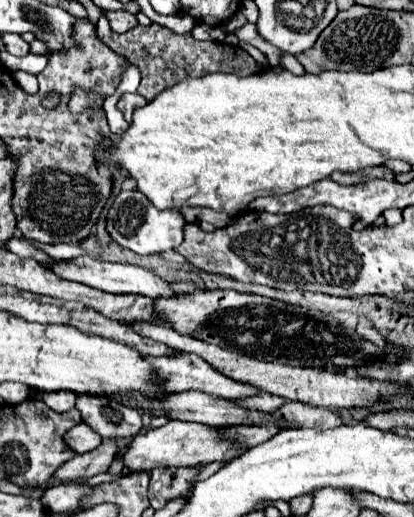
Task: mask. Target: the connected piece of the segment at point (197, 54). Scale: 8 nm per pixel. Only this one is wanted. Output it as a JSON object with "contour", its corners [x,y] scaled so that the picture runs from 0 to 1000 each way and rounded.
{"contour":[[[246,31],[234,44],[234,68],[263,95],[316,114],[326,126],[336,126],[345,153],[341,153],[331,180],[345,184],[355,195],[365,195],[389,176],[418,168],[423,161],[432,161],[452,149],[486,149],[486,145],[524,141],[524,137],[568,141],[568,145],[592,149],[592,145],[635,137],[635,130],[621,126],[611,118],[611,110],[601,110],[577,91],[558,91],[548,83],[519,83],[519,79],[476,79],[457,64],[432,68],[403,52],[379,48],[379,44],[365,44],[360,52],[331,48],[326,56],[297,64],[297,68],[283,68],[268,60],[256,33]]]}

